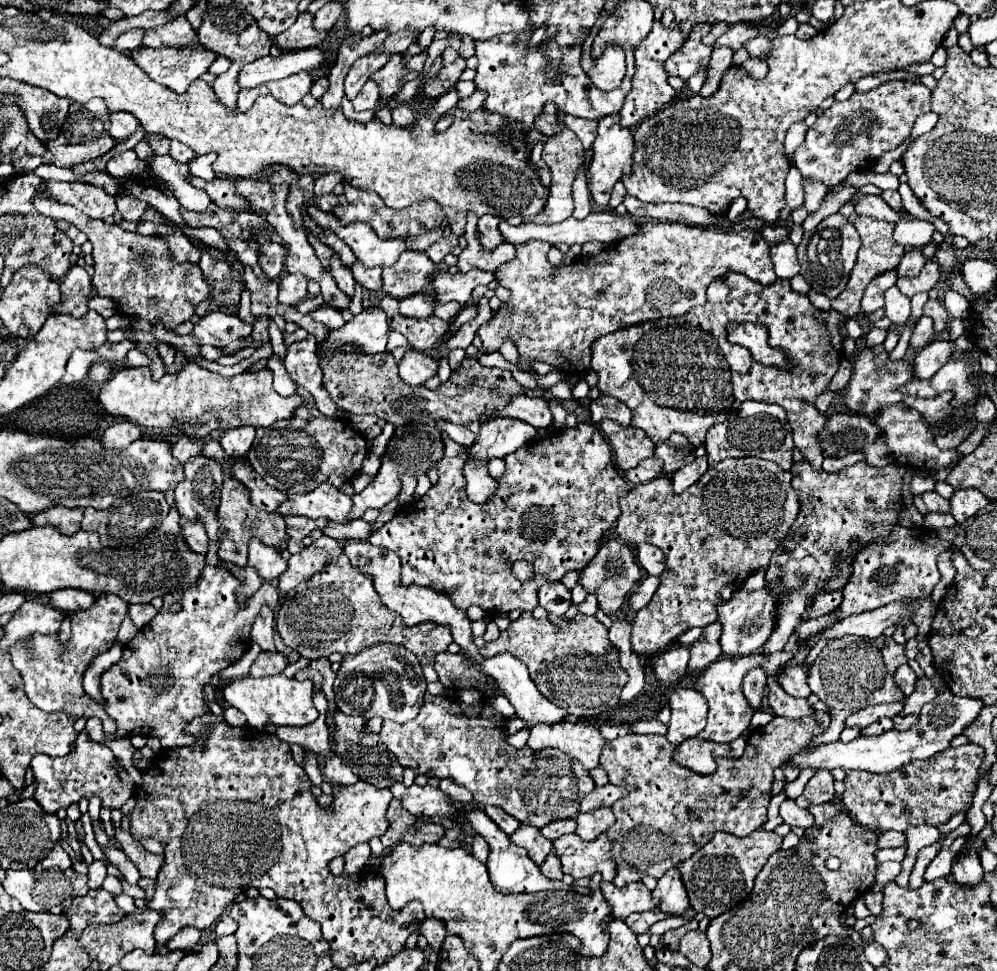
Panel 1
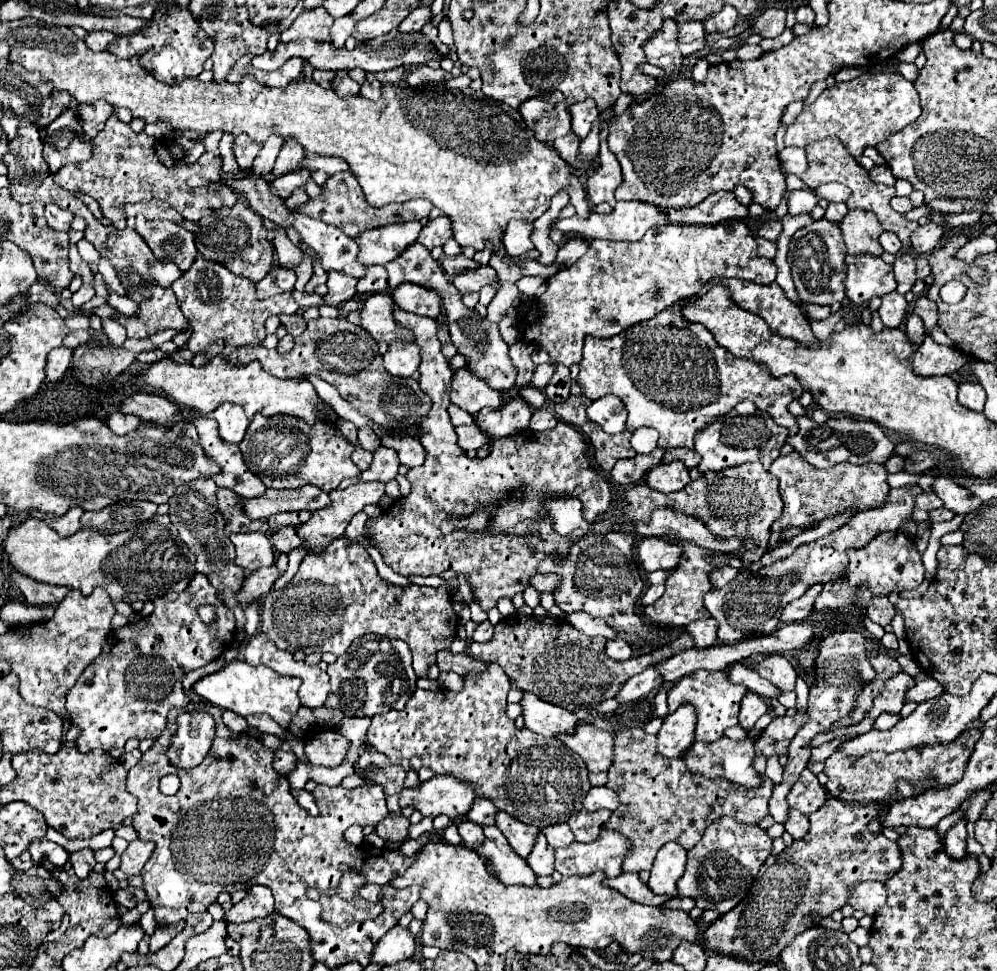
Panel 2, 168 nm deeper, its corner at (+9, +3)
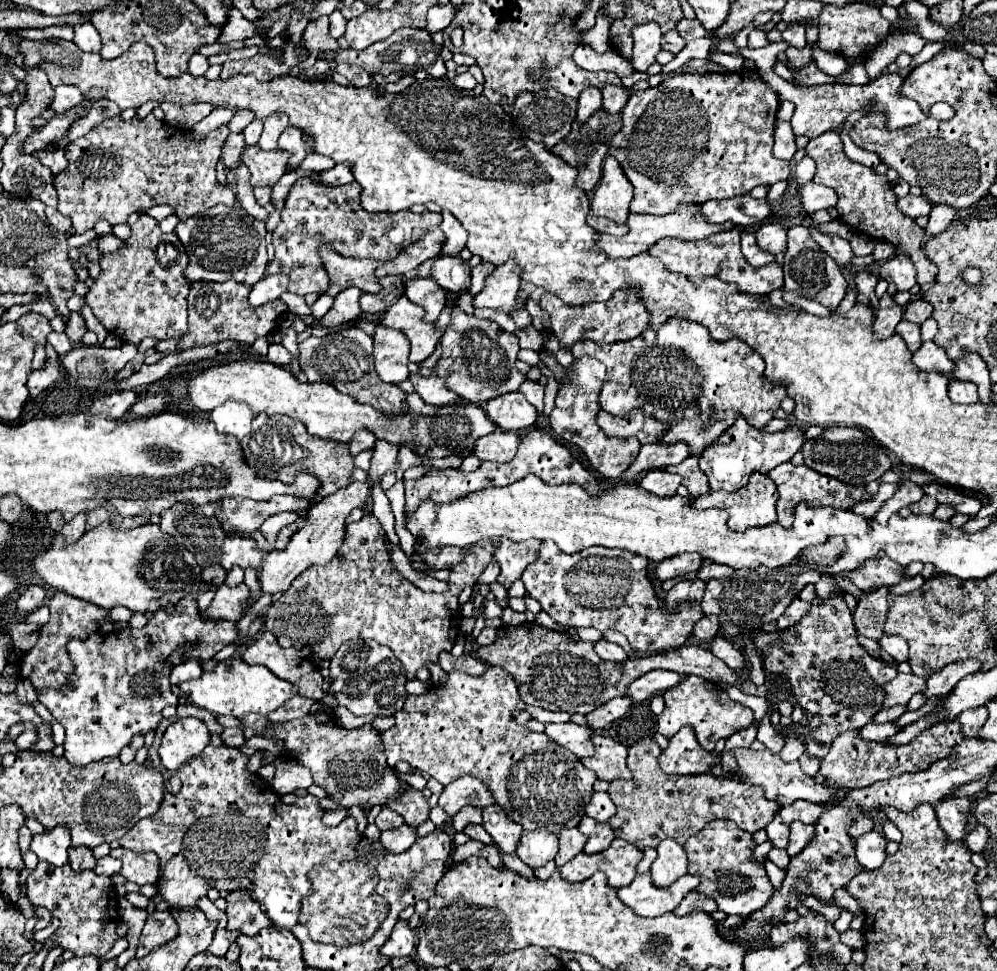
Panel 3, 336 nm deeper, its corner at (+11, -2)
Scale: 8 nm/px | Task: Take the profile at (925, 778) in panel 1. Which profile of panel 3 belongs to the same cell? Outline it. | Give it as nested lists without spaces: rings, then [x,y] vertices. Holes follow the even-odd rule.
[[[957,720],[953,722],[943,722],[947,726],[947,736],[945,734],[933,734],[927,730],[919,738],[915,738],[909,746],[881,746],[877,742],[867,742],[857,738],[857,732],[845,732],[835,738],[831,744],[829,754],[821,760],[821,774],[825,776],[825,782],[839,790],[839,792],[849,792],[855,788],[865,788],[873,782],[887,780],[891,776],[899,774],[915,774],[921,770],[927,770],[933,762],[941,758],[949,758],[953,748],[965,740],[961,732],[961,724]]]

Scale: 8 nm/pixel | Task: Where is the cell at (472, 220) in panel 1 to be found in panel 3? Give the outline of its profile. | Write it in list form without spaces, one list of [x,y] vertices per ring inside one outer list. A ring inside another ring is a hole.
[[[439,256],[431,270],[431,278],[453,294],[469,288],[469,274],[471,274],[469,264],[459,256]]]

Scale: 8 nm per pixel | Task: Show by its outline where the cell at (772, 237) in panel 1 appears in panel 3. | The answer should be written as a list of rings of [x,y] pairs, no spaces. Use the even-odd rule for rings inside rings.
[[[767,222],[755,232],[757,243],[763,250],[776,256],[787,248],[788,227],[781,222]]]

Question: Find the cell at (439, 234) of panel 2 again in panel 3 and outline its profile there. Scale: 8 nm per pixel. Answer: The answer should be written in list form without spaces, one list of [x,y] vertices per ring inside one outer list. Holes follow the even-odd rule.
[[[443,210],[441,230],[445,234],[445,248],[441,248],[441,252],[447,254],[447,256],[459,256],[459,252],[465,248],[467,232],[447,210]]]

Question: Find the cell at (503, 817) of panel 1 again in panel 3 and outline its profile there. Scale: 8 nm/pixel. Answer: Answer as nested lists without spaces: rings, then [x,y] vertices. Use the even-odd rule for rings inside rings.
[[[465,808],[453,818],[453,828],[461,832],[467,824],[481,824],[481,808]]]

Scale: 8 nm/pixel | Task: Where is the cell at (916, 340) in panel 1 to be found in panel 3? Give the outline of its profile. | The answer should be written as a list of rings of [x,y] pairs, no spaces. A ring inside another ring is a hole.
[[[901,320],[901,322],[897,324],[897,330],[895,330],[895,332],[897,332],[897,334],[901,334],[901,338],[905,340],[907,348],[909,348],[911,352],[915,352],[915,350],[921,346],[921,338],[919,338],[919,326],[917,326],[917,324],[907,322],[907,320]]]

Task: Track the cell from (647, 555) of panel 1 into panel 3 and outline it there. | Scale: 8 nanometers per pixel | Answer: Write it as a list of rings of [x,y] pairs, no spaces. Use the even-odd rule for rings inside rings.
[[[677,554],[677,558],[667,558],[665,562],[657,562],[655,576],[659,580],[669,580],[675,576],[685,576],[689,572],[699,570],[703,558],[699,554]]]

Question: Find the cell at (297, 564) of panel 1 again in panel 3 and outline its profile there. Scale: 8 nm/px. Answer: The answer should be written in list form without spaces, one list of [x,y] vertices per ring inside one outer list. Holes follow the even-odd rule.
[[[245,582],[237,584],[237,586],[219,586],[215,592],[213,602],[209,604],[209,608],[205,612],[201,612],[201,616],[205,620],[231,620],[231,622],[239,622],[243,616],[243,604],[247,602],[247,598],[251,596],[251,590],[247,588]]]

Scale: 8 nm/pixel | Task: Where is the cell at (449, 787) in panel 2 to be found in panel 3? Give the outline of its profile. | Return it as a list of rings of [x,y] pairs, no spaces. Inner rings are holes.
[[[473,776],[457,778],[455,782],[447,784],[439,796],[439,806],[447,812],[447,816],[455,816],[463,806],[485,808],[489,804],[493,804],[491,792]]]

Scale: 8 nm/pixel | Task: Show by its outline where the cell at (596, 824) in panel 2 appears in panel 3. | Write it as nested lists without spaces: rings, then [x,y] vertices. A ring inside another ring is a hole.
[[[583,816],[577,828],[581,830],[581,834],[587,836],[587,844],[583,850],[585,854],[597,854],[597,852],[605,850],[611,844],[611,840],[615,838],[609,822],[597,822],[589,816]]]

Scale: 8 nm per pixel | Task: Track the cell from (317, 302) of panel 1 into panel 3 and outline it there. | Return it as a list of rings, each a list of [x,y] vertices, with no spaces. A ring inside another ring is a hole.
[[[321,294],[321,296],[315,300],[315,304],[311,306],[311,314],[313,314],[317,320],[321,320],[323,314],[325,314],[331,306],[333,306],[333,298],[331,298],[329,294]]]

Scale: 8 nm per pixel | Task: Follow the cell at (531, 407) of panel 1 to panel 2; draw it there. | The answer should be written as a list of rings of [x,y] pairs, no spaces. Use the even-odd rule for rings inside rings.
[[[459,369],[451,379],[449,389],[451,403],[459,405],[463,411],[475,415],[483,407],[497,409],[503,405],[503,393],[495,393],[485,381],[475,379],[475,375],[467,373],[467,369]]]

